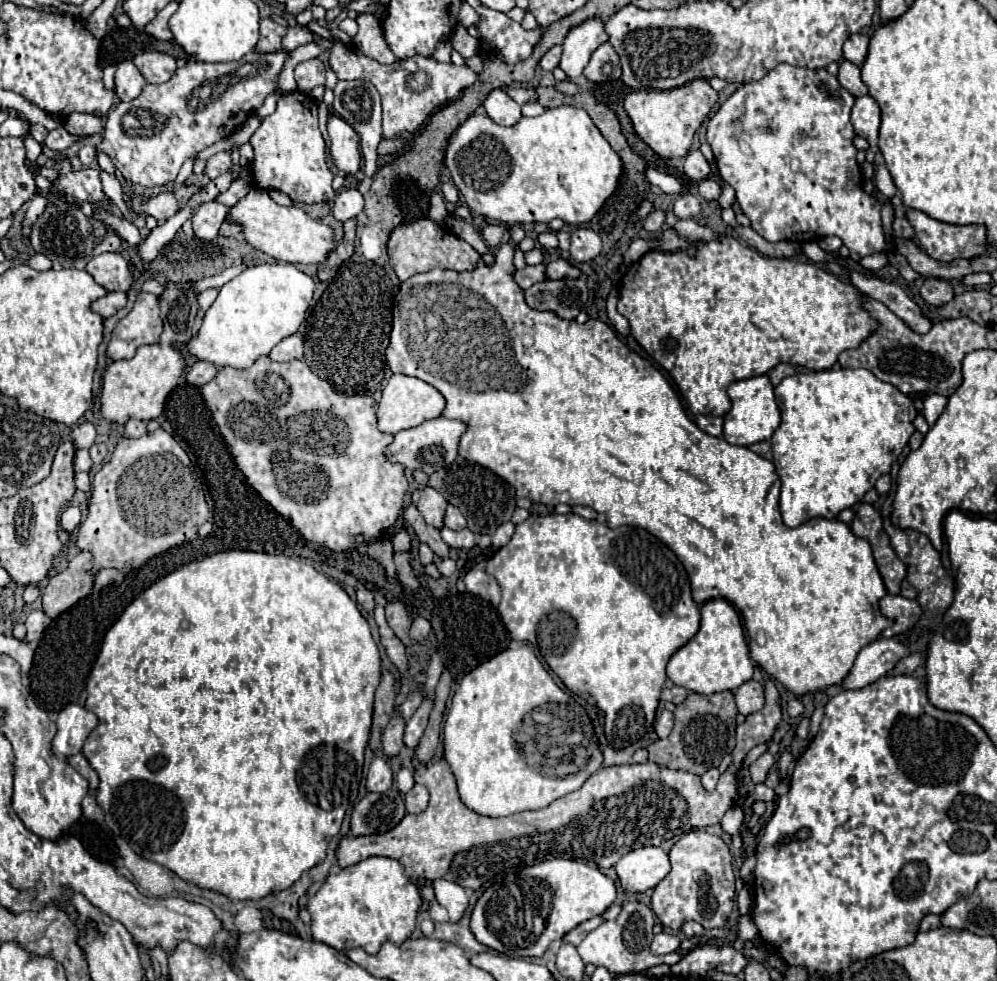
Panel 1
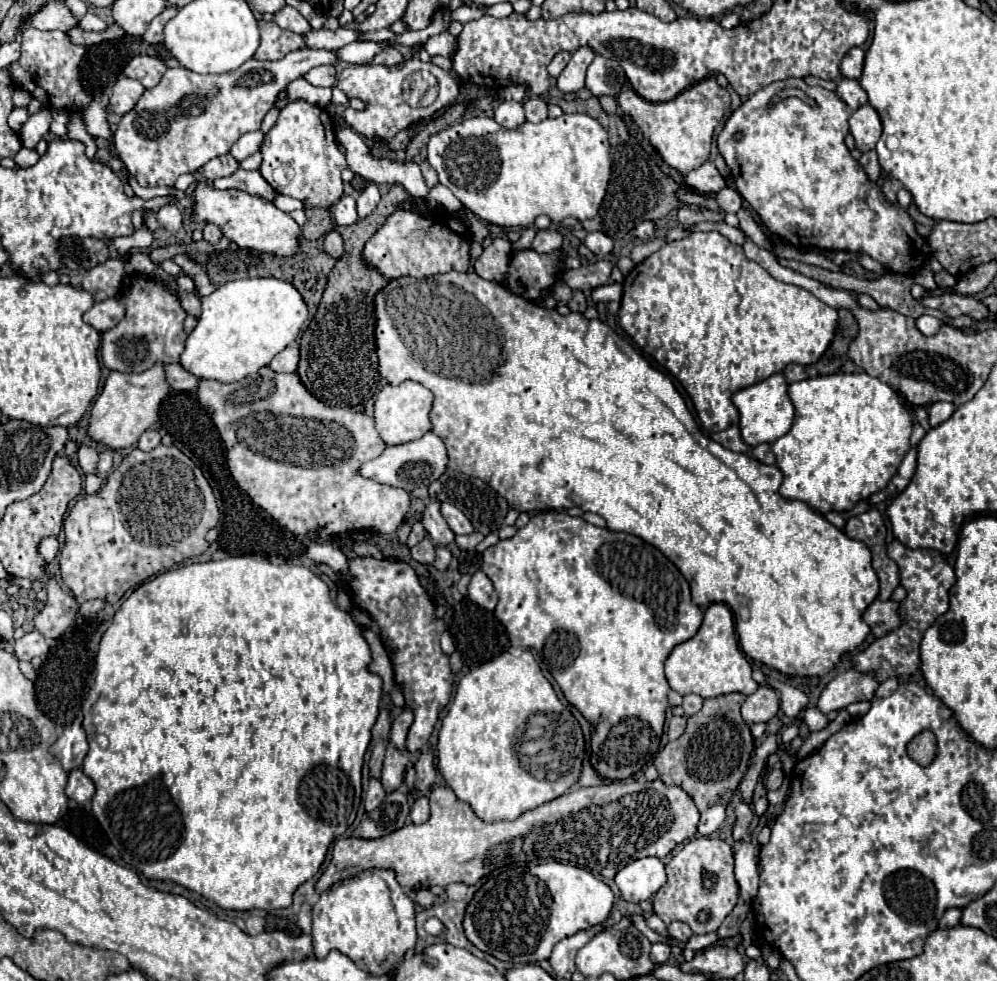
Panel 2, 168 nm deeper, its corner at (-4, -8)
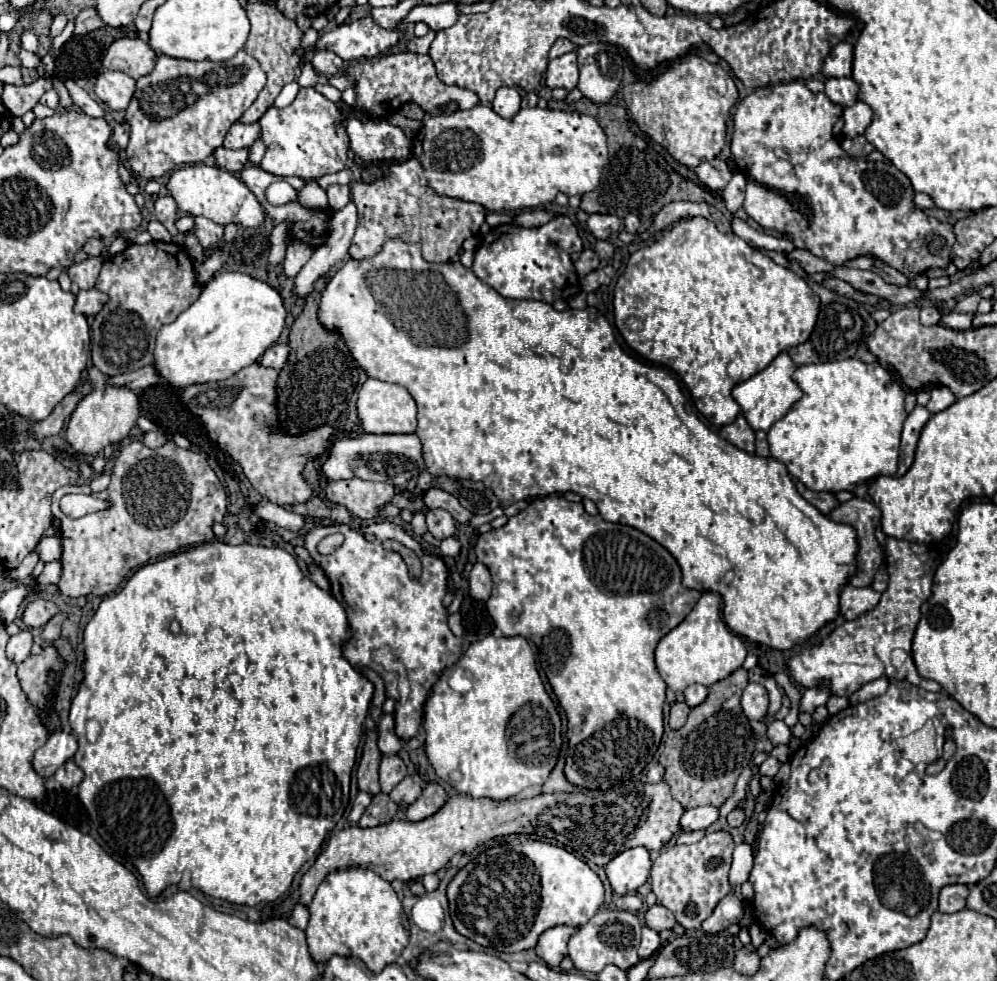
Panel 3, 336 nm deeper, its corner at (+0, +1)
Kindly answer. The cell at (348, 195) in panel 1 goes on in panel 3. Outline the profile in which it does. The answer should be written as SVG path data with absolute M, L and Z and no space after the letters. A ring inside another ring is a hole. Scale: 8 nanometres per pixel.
M334 184L326 190L328 194L328 206L336 212L336 210L342 210L348 202L350 202L350 188L348 186L342 186L342 184Z

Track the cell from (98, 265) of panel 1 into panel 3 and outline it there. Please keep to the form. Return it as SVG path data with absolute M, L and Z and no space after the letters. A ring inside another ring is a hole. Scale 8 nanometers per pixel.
M88 258L80 264L72 264L66 272L70 276L70 280L74 282L74 286L78 286L80 290L90 290L96 286L96 280L98 280L98 274L100 274L100 268L102 264L106 262L106 258Z

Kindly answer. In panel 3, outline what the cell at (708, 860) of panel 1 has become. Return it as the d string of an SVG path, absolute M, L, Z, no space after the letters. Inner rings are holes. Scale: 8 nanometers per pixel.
M718 830L718 832L708 832L700 842L696 844L674 844L666 848L652 864L652 892L658 898L658 904L668 908L674 916L676 922L684 928L698 928L716 908L716 904L730 894L732 886L728 882L728 870L732 862L732 850L734 842L730 832Z

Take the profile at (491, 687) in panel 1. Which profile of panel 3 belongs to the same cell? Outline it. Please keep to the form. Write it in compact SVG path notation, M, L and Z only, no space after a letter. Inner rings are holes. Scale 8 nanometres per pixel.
M522 636L514 638L484 638L472 644L458 662L474 676L474 688L466 694L458 694L448 686L448 670L430 690L424 706L424 726L426 726L426 756L438 778L448 782L452 770L462 772L460 782L452 782L458 792L470 794L472 798L494 798L506 800L520 794L528 786L542 786L550 772L554 770L560 748L562 748L562 720L556 704L548 696L542 678L536 670L535 653L530 643Z

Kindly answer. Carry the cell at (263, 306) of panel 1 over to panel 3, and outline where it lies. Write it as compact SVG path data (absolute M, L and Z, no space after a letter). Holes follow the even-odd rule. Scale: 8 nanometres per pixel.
M218 272L204 284L198 300L158 332L154 366L176 388L226 380L260 360L282 334L286 316L284 300L270 284L242 272Z

